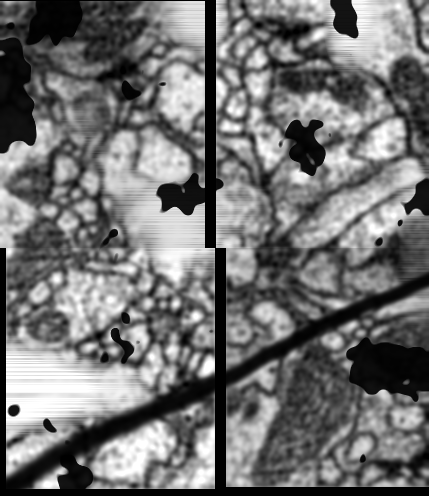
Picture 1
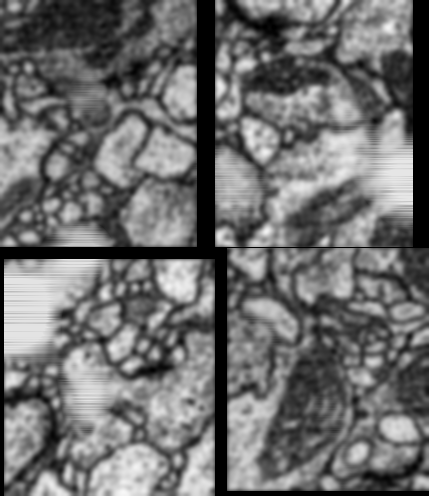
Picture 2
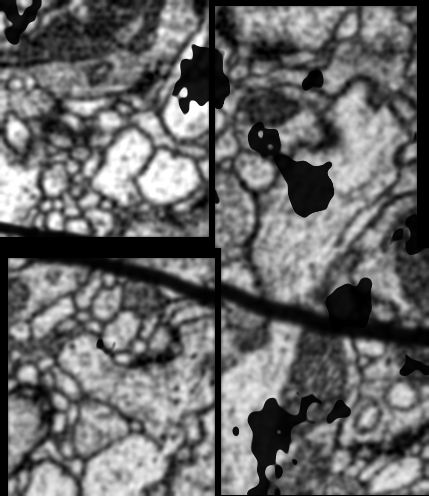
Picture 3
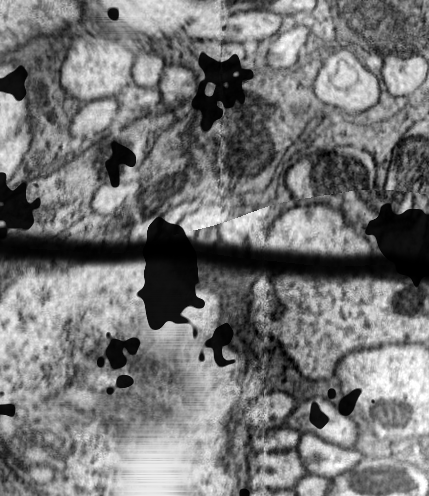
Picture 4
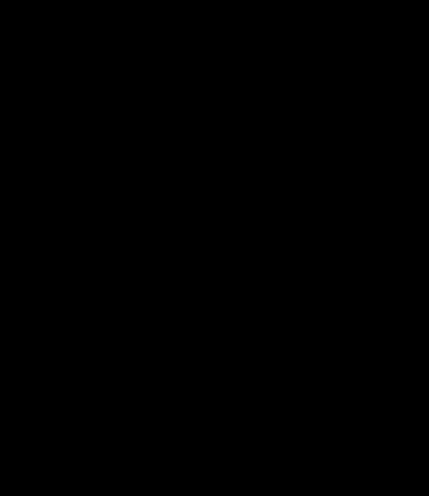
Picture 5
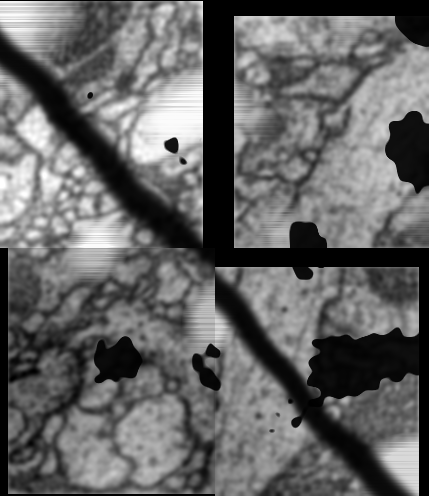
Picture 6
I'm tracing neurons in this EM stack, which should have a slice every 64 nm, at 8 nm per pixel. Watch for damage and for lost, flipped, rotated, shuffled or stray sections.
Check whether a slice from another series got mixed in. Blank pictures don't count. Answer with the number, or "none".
4

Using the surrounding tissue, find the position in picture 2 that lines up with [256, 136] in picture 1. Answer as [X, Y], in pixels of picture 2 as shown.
[248, 131]

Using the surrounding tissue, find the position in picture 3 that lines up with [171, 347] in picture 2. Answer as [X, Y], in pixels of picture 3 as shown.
[169, 339]

